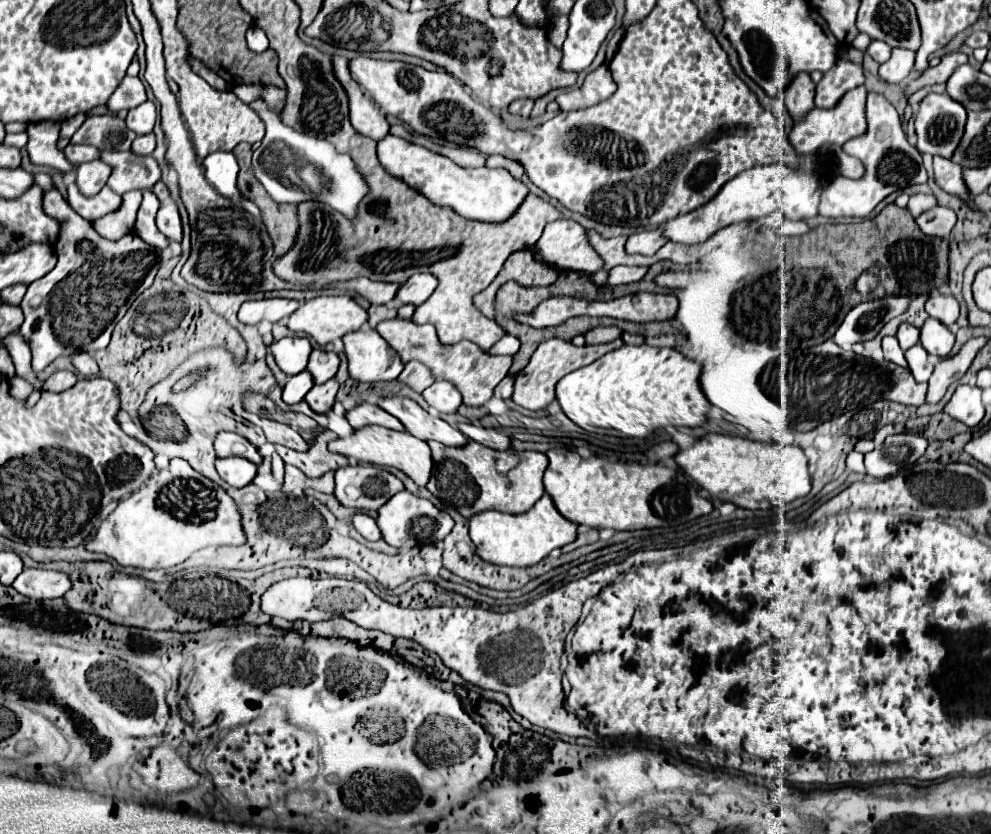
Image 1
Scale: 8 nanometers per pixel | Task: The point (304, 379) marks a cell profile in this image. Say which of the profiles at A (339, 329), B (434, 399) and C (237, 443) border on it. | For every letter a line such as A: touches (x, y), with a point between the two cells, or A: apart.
A: apart
B: apart
C: apart

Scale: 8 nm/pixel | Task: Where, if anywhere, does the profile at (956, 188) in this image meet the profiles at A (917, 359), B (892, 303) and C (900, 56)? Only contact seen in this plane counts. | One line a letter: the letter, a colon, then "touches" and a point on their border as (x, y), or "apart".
A: apart
B: apart
C: apart

